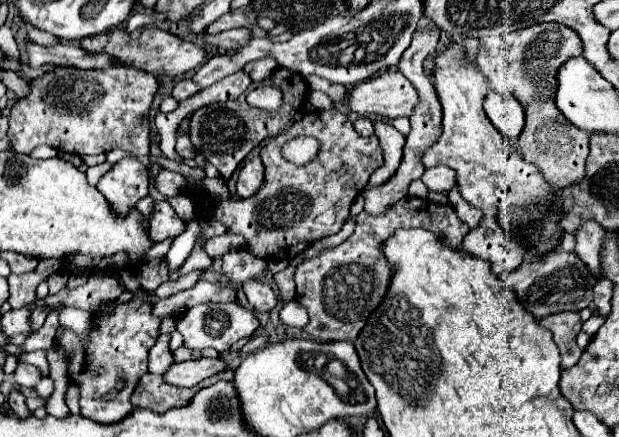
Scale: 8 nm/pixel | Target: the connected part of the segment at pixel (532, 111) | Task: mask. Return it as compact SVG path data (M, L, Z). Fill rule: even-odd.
M534 24L530 28L510 32L504 38L504 50L506 72L490 78L490 82L496 92L514 94L514 98L524 106L526 126L518 138L524 160L532 162L554 186L566 188L574 182L580 182L584 178L584 160L588 156L590 134L572 126L554 104L556 70L568 58L582 54L580 36L564 24Z

